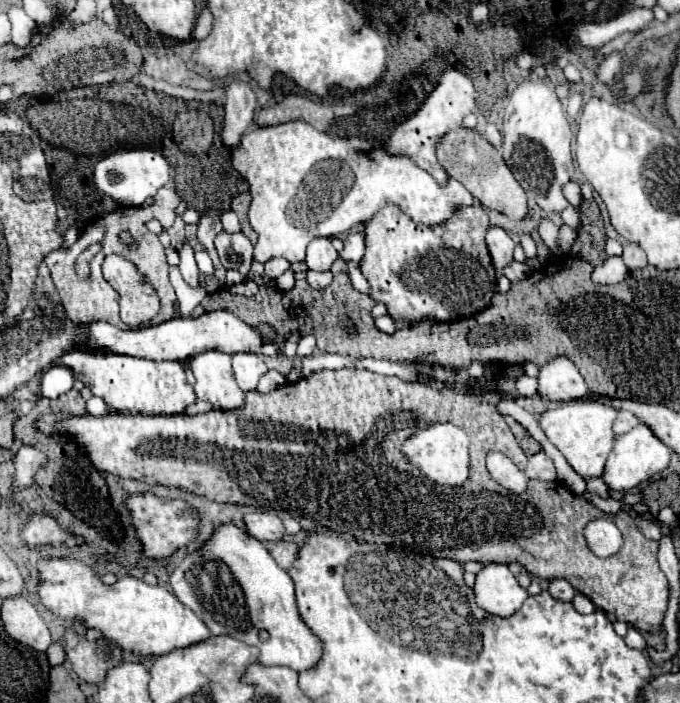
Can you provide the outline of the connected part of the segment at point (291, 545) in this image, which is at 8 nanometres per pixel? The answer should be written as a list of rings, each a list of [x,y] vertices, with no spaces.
[[[280,539],[278,543],[274,543],[274,547],[270,549],[270,553],[272,553],[272,557],[276,559],[276,563],[278,563],[282,569],[288,569],[288,567],[296,561],[296,557],[298,557],[298,549],[300,549],[298,543]]]

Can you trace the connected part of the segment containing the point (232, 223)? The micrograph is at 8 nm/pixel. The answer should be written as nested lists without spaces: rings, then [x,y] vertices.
[[[234,211],[222,213],[222,227],[224,227],[226,233],[238,233],[240,231],[240,221],[238,221]]]

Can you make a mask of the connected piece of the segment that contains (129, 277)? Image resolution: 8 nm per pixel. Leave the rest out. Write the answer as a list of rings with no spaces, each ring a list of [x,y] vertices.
[[[108,255],[102,263],[104,279],[120,293],[120,319],[130,327],[148,325],[152,317],[156,317],[160,309],[160,301],[156,291],[144,283],[138,269],[118,257]]]

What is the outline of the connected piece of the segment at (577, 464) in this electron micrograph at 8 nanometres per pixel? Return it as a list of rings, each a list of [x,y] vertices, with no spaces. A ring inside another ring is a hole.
[[[568,401],[546,409],[538,417],[538,425],[546,433],[548,441],[566,457],[570,467],[582,479],[588,481],[592,477],[600,477],[604,471],[604,463],[614,445],[614,435],[612,435],[614,417],[616,411],[608,405],[596,401]]]

